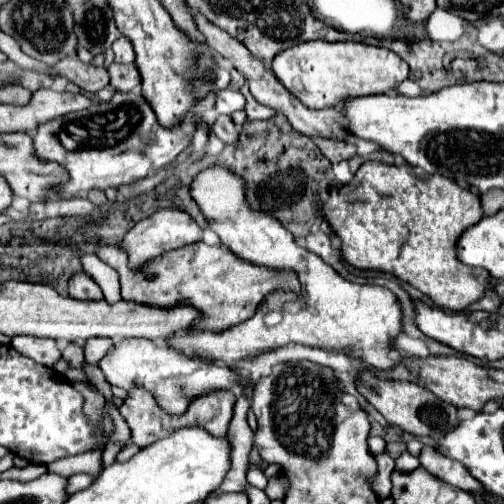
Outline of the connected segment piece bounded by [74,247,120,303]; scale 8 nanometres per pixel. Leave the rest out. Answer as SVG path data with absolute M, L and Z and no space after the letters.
M74 247L78 251L78 259L84 267L84 271L100 285L102 293L104 293L104 299L108 303L116 303L120 301L120 283L118 283L118 273L106 265L102 259L98 259L96 255L92 253L84 253L82 249Z

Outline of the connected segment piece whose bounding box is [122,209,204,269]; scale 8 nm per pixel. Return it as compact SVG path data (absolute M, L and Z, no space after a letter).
M160 209L160 211L152 213L150 217L142 219L140 223L136 223L126 233L126 237L122 239L122 247L128 251L130 267L138 269L140 265L150 261L152 257L158 257L158 255L162 255L162 253L166 253L170 249L180 249L184 245L202 241L202 235L204 235L204 231L186 213L180 213L178 209Z

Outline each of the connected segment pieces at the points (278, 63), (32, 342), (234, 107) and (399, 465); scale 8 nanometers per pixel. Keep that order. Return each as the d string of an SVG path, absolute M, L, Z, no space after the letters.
M304 41L278 53L272 61L272 71L280 83L310 109L340 109L342 103L354 97L396 91L410 73L408 63L394 51L354 41Z
M12 337L10 347L14 347L24 357L30 357L46 367L52 367L60 359L60 349L56 341L48 341L40 337Z
M222 89L216 97L216 113L218 115L232 115L234 111L242 111L246 107L246 99L238 89Z
M406 451L396 459L396 469L400 469L400 471L412 471L412 469L416 469L418 465L420 465L418 459L416 459L414 455L406 453Z

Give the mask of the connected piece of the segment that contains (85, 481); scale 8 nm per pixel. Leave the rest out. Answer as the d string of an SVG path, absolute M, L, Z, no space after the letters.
M72 475L72 477L68 477L68 483L70 483L70 495L72 493L76 493L76 491L80 491L80 489L86 489L90 483L92 483L94 479L92 477L88 477L88 475Z

